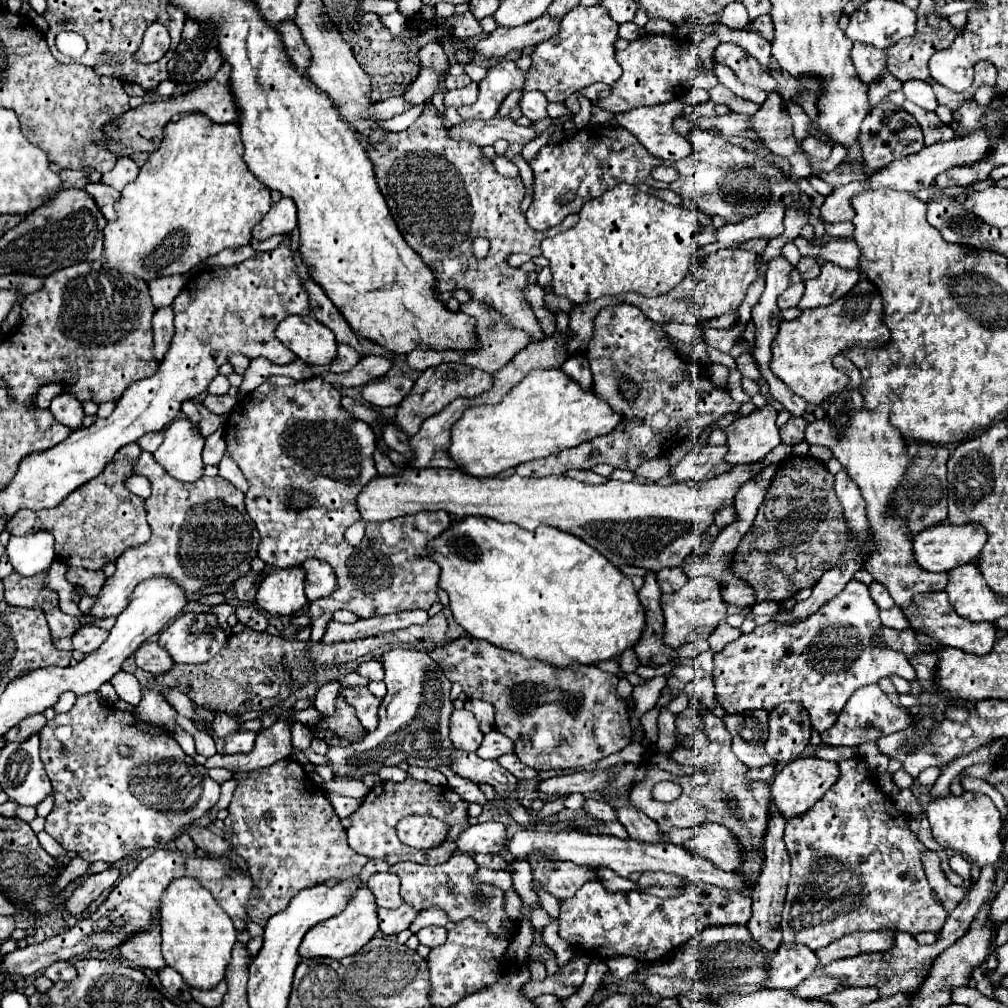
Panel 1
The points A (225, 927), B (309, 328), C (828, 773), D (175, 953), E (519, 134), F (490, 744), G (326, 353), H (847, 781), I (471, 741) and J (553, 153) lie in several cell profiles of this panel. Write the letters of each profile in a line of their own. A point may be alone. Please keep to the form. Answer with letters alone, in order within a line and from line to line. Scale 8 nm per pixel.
A D
B G
C
E
F
H
I
J

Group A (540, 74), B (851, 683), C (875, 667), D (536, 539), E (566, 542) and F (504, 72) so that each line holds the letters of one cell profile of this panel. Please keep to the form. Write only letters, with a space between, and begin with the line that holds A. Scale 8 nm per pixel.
A
B C
D E
F

